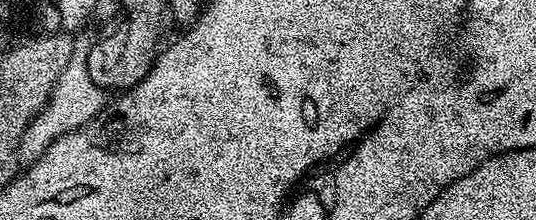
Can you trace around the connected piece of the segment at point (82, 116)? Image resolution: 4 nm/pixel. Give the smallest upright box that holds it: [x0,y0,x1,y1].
[18,53,108,165]

